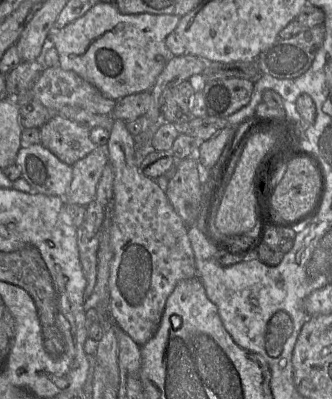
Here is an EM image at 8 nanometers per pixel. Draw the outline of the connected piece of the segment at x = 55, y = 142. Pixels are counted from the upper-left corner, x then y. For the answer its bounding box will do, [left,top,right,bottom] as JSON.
[39,113,97,166]

